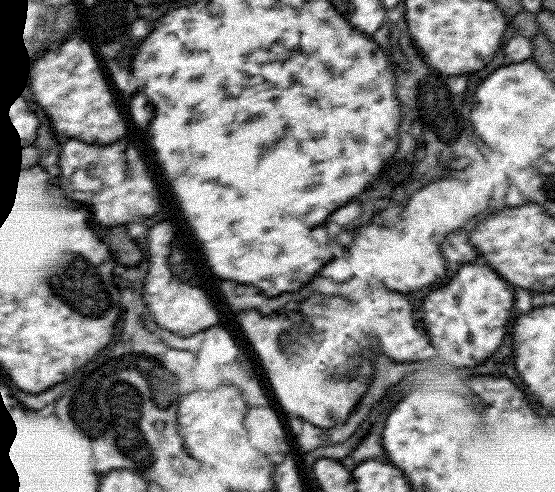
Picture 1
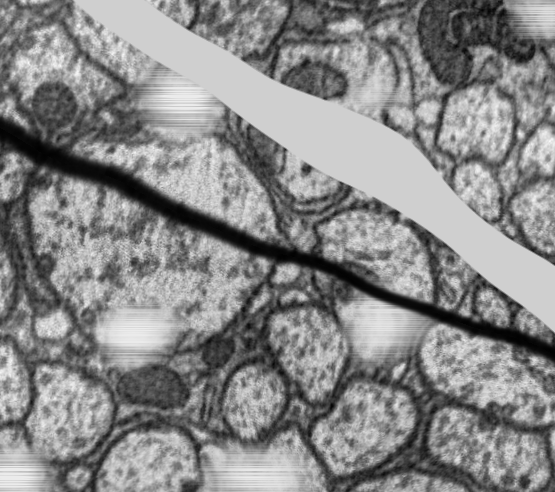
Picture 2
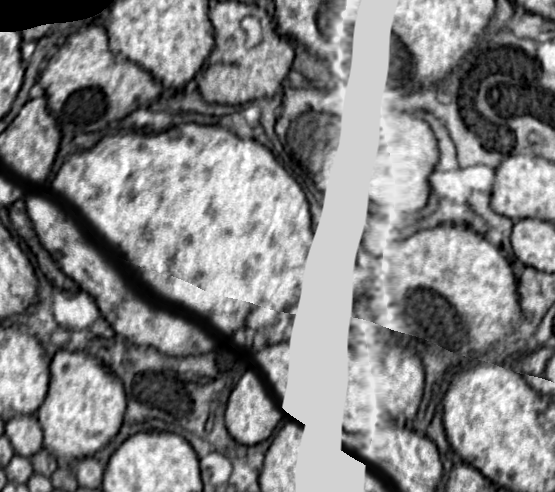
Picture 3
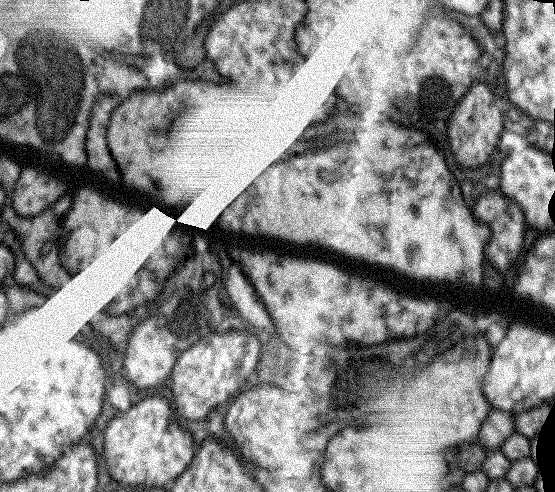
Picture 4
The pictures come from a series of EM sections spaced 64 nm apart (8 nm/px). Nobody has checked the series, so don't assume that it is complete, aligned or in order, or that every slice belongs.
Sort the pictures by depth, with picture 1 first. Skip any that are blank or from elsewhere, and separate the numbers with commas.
1, 3, 2, 4

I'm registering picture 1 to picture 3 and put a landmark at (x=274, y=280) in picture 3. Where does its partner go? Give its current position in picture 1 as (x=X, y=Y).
(x=289, y=246)

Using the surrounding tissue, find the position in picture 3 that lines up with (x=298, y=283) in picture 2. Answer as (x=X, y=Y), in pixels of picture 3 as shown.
(x=272, y=320)

